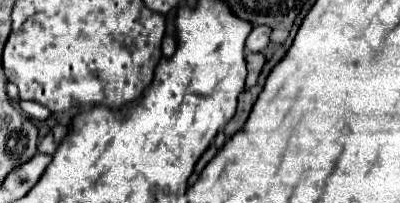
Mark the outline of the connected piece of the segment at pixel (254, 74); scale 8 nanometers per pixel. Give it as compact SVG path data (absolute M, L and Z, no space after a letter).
M247 53L245 59L247 59L247 81L245 81L245 89L251 89L257 83L257 79L259 79L259 73L263 69L265 57L261 53Z

